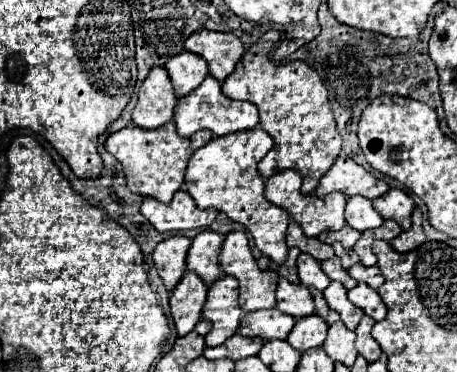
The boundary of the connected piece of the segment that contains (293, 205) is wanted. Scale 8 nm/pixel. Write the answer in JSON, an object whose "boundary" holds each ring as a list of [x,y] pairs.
{"boundary":[[[281,171],[273,177],[269,177],[265,183],[265,197],[271,203],[287,209],[291,219],[303,227],[303,233],[307,237],[317,237],[323,231],[335,231],[345,225],[345,217],[343,217],[345,197],[343,197],[343,193],[335,191],[335,193],[329,193],[325,199],[321,199],[317,195],[303,195],[301,193],[301,177],[295,171]]]}

